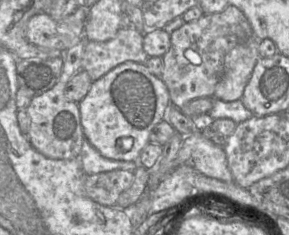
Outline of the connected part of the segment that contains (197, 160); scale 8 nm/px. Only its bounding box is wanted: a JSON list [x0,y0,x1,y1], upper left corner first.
[189,136,234,182]

